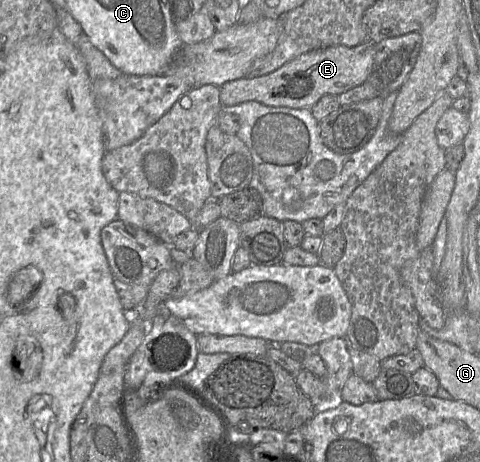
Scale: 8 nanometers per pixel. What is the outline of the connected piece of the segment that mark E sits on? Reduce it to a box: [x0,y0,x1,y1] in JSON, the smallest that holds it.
[220,42,375,108]

